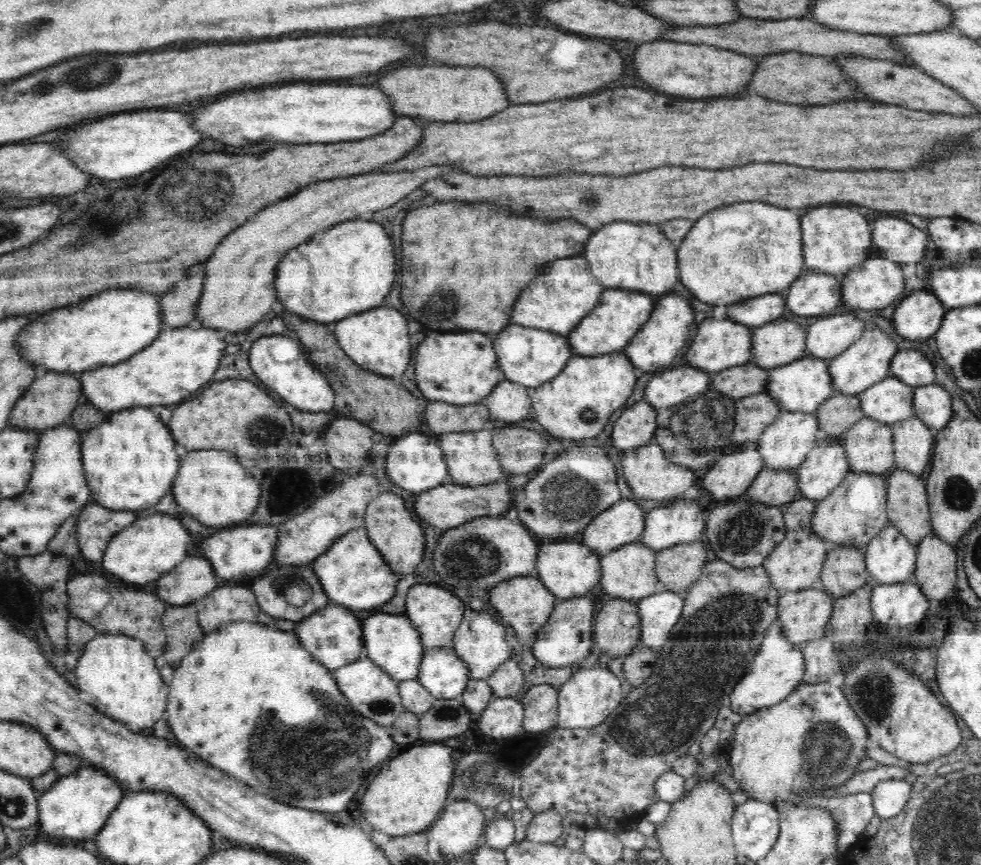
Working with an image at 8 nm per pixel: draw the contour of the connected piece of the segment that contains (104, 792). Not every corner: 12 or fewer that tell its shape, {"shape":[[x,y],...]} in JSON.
{"shape":[[84,764],[39,794],[38,825],[92,843],[125,795]]}

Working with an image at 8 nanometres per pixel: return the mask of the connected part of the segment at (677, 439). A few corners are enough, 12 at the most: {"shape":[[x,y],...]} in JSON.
{"shape":[[714,389],[657,410],[654,442],[698,470],[735,451],[736,400]]}

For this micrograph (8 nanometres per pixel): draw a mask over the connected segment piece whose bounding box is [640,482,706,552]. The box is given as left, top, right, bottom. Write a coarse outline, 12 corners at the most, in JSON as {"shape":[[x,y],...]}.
{"shape":[[698,482],[670,506],[645,513],[640,541],[658,552],[701,540],[706,522]]}

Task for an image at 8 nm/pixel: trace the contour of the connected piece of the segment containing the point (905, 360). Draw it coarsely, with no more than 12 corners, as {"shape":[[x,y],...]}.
{"shape":[[916,349],[899,351],[891,376],[915,387],[936,378],[927,355]]}

